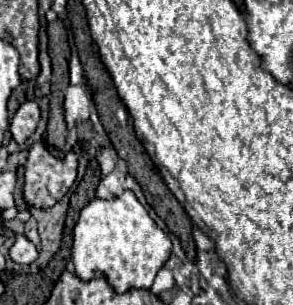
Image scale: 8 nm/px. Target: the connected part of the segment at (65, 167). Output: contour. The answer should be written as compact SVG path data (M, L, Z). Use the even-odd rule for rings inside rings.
M37 141L37 143L31 145L31 149L27 153L27 161L25 161L25 189L23 189L23 199L29 207L49 209L59 199L63 199L63 195L69 191L69 187L73 185L73 181L77 177L79 149L81 147L83 147L83 141L79 141L79 145L75 149L71 149L65 157L59 159L59 157L49 153L49 149L43 141Z

